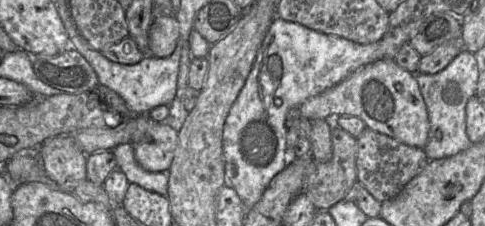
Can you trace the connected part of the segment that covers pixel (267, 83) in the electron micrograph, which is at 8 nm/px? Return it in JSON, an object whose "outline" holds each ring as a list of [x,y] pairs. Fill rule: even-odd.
{"outline":[[[278,16],[274,18],[223,128],[226,185],[236,191],[247,210],[261,199],[272,179],[289,162],[286,148],[286,117],[289,110],[382,58],[380,41],[358,44]]]}

